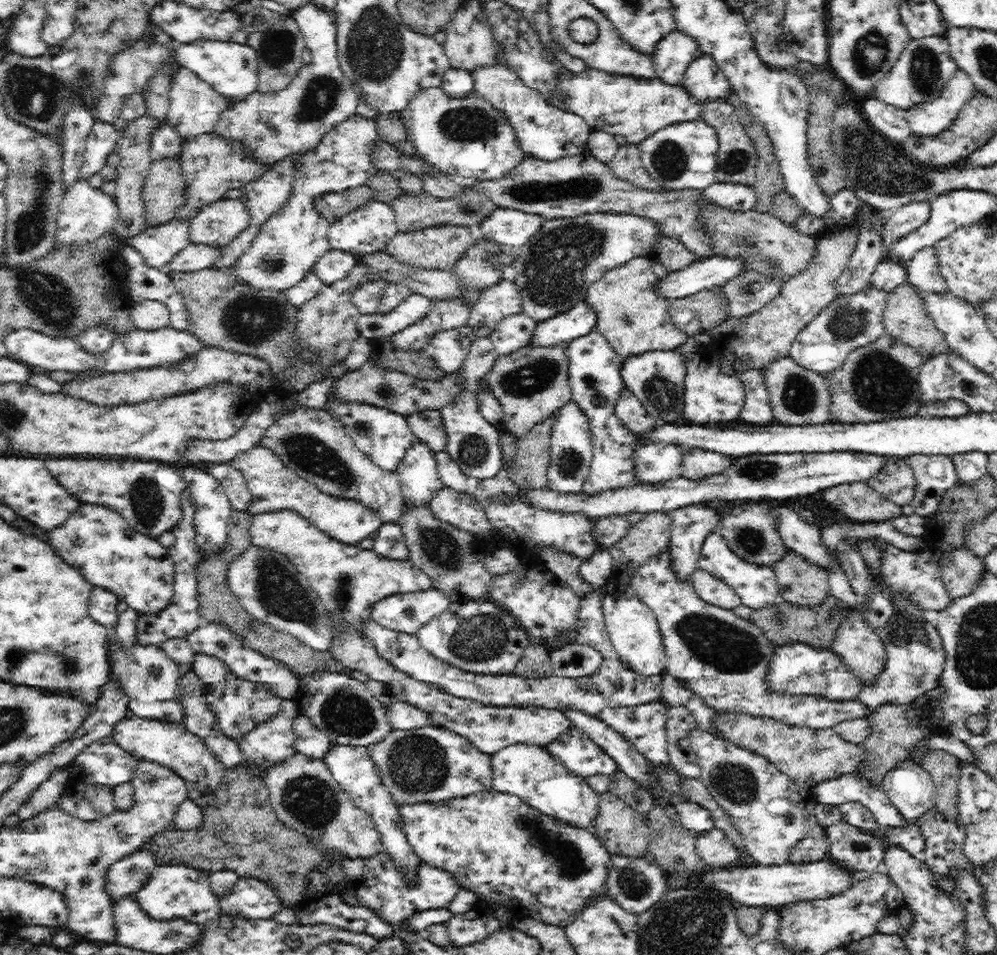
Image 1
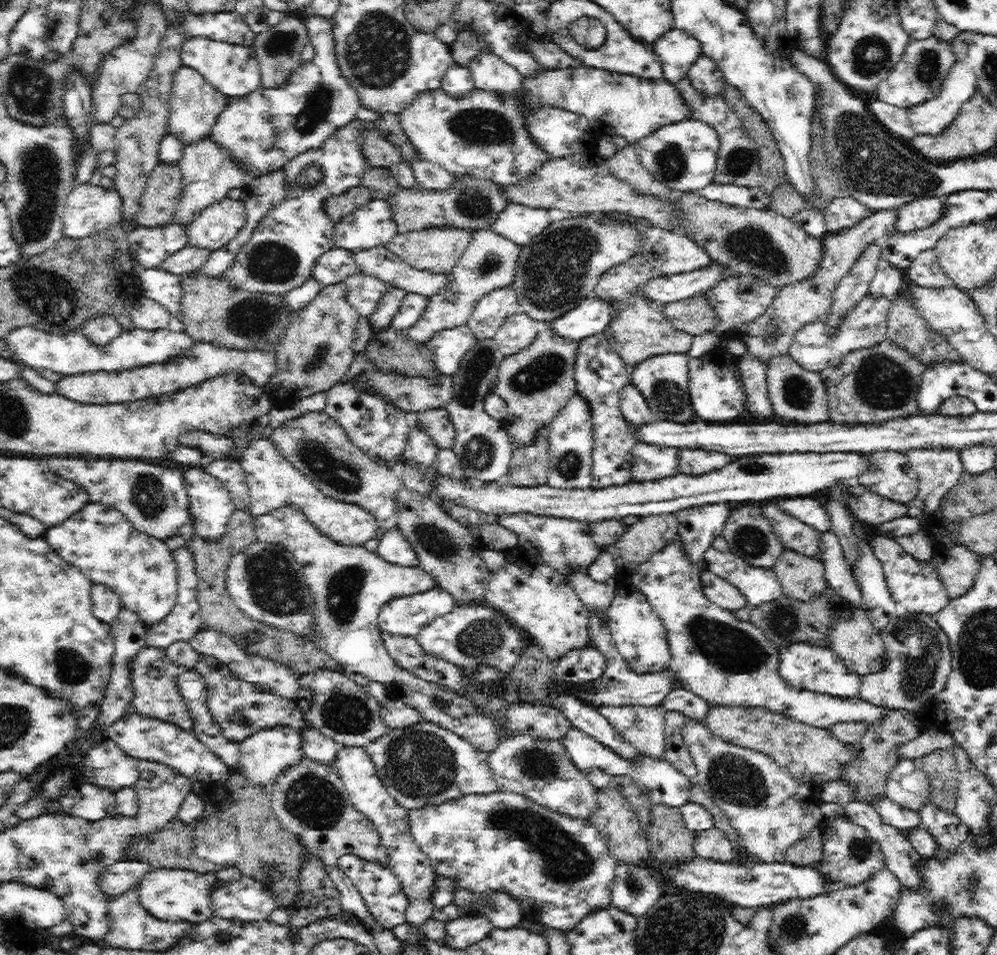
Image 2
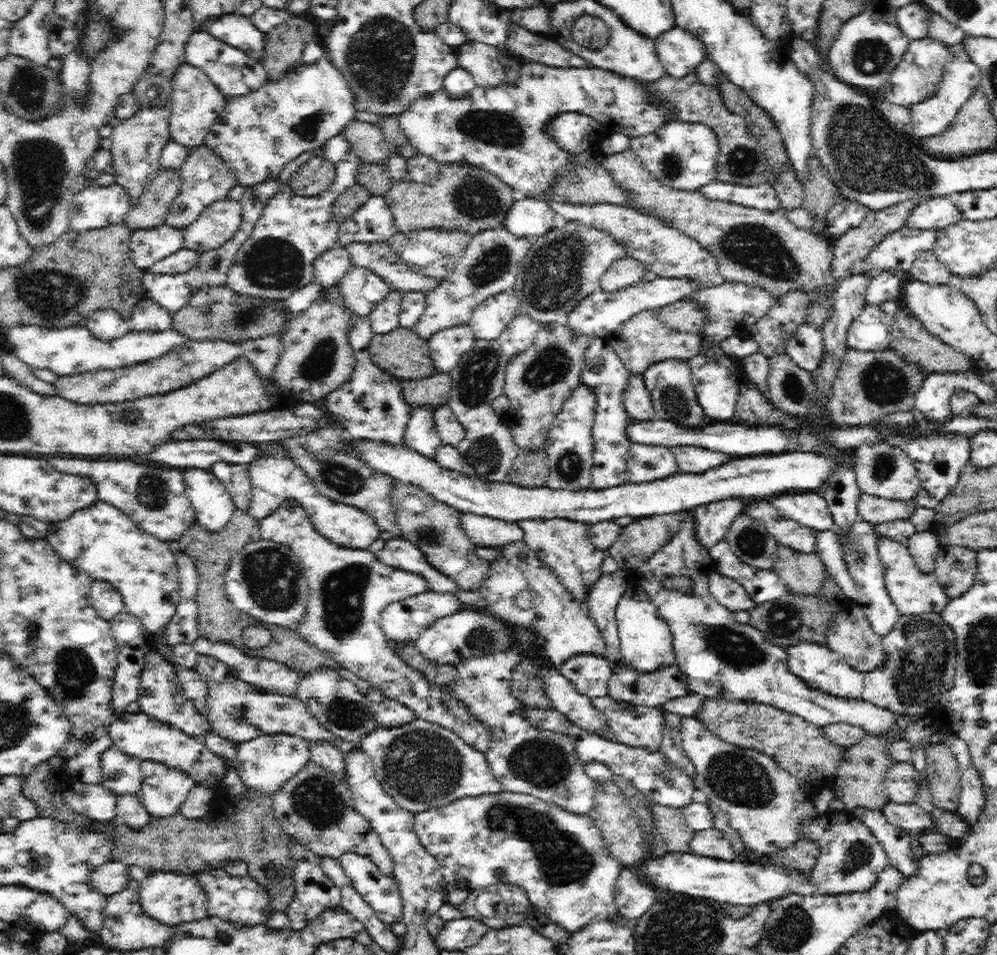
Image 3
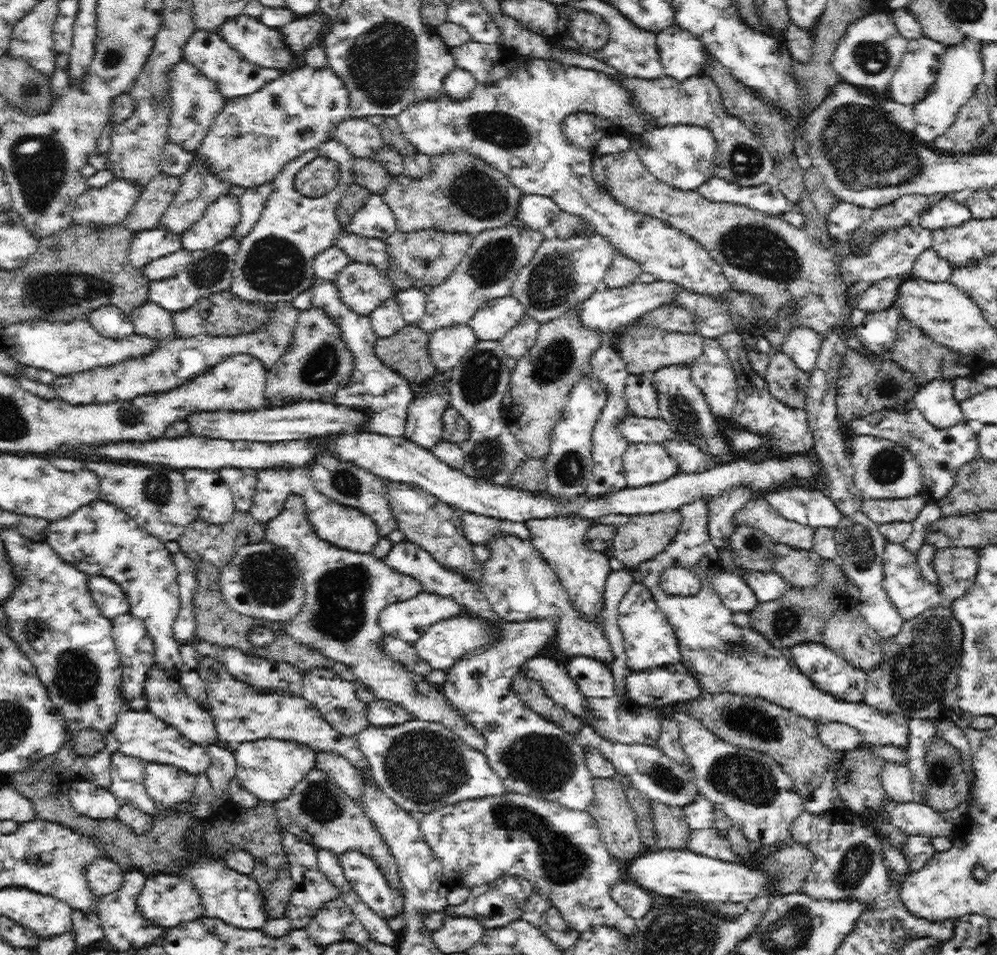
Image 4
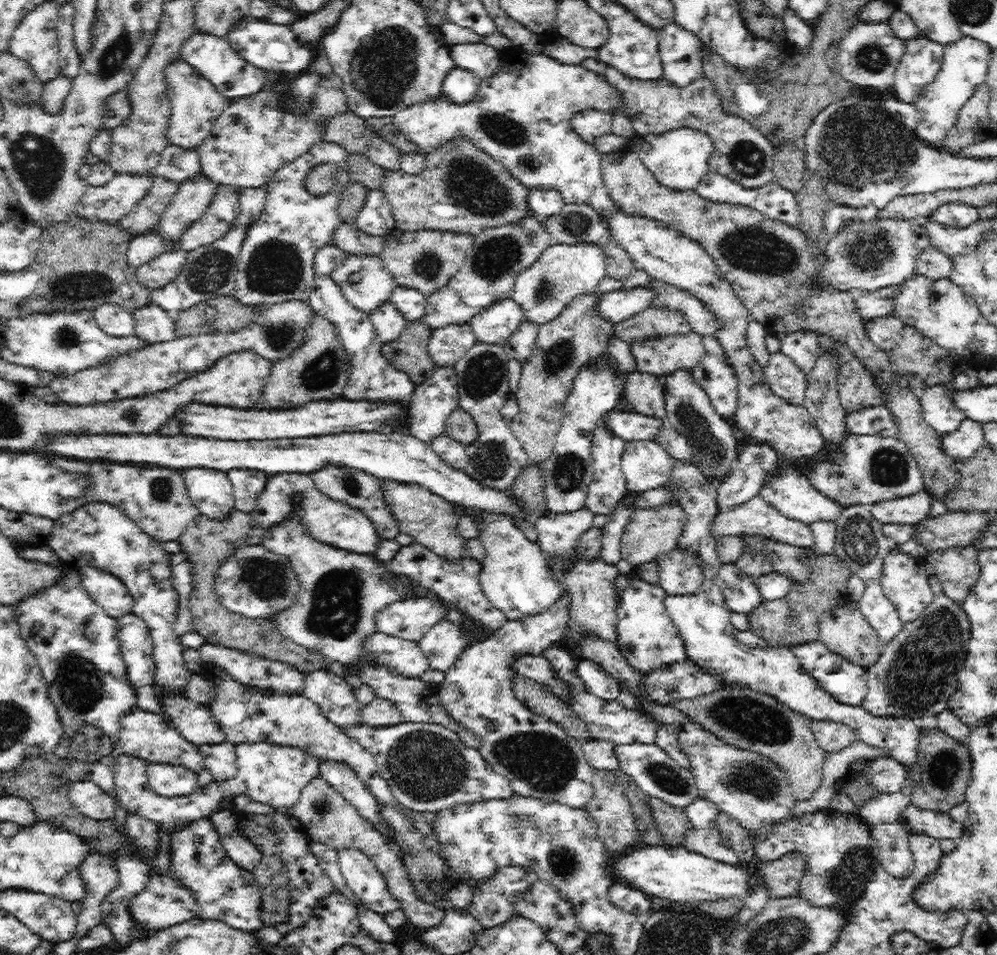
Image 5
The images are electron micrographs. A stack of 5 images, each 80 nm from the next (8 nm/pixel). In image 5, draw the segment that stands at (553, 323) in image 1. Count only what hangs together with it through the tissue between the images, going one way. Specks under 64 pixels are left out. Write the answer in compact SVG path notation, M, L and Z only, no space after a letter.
M636 286L631 290L604 292L603 300L599 302L599 314L610 319L615 326L626 318L656 307L654 296L656 295L653 295L653 290L644 289L643 286Z

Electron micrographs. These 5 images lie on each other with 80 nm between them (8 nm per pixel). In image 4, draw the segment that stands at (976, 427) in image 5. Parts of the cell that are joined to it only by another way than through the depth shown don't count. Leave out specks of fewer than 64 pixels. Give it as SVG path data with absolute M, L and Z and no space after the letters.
M916 407L906 413L896 412L896 409L878 410L866 418L852 418L845 425L848 433L853 436L874 436L906 446L911 451L911 456L919 463L923 475L923 489L920 491L920 495L927 502L936 503L950 490L955 489L956 471L963 464L979 456L977 434L968 425L968 421L959 422L947 429L937 429L925 420Z

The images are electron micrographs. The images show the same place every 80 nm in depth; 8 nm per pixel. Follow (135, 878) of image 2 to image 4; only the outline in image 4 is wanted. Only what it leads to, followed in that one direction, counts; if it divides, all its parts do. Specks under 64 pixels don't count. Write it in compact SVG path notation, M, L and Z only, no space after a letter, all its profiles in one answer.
M103 856L86 866L84 876L88 881L90 891L98 898L106 898L108 894L120 888L122 872L123 868Z

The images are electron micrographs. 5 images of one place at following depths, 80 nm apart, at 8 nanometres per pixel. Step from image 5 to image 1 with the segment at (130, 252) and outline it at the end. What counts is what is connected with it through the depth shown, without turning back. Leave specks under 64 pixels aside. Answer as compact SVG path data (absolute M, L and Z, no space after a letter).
M176 218L163 225L146 226L126 242L137 250L146 266L156 269L168 265L178 252L193 244L189 238L189 221Z

